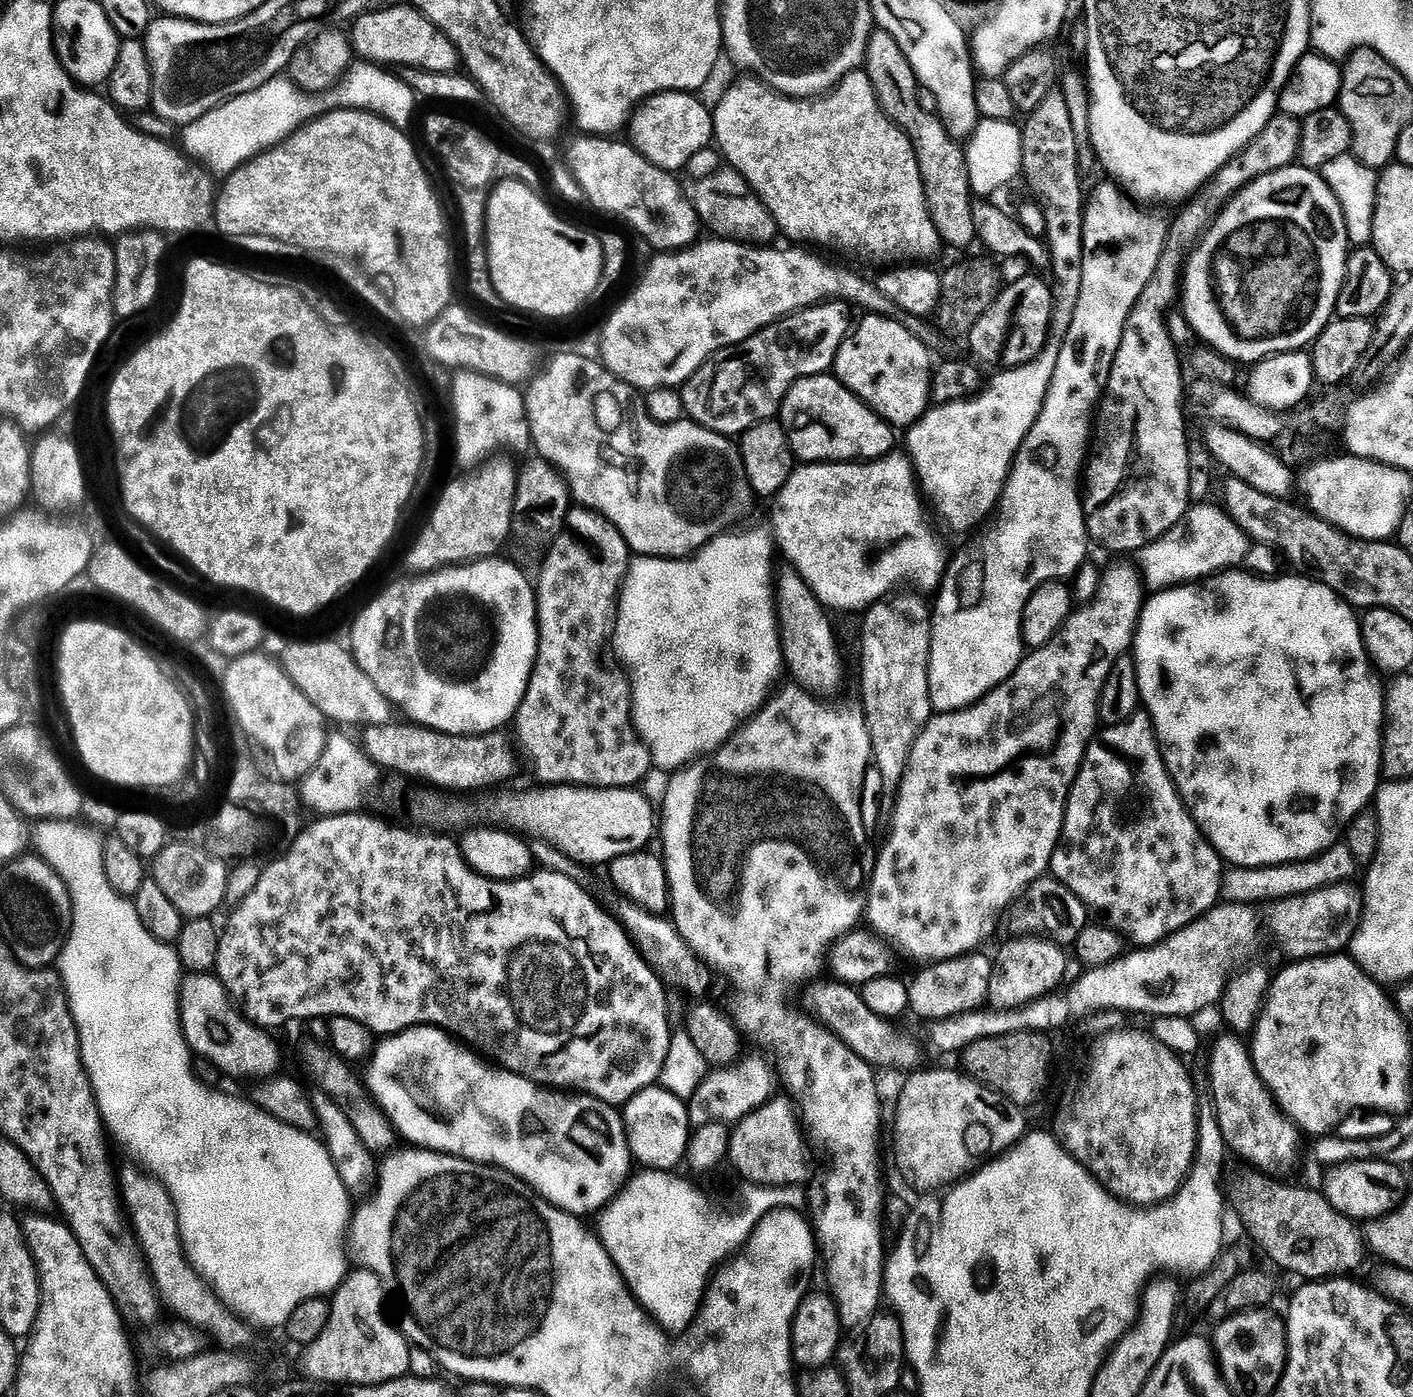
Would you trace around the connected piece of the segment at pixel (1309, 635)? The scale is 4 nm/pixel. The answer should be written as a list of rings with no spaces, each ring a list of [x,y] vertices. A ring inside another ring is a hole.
[[[1228,570],[1215,577],[1216,596],[1212,592],[1203,592],[1200,586],[1177,586],[1167,590],[1160,590],[1156,596],[1147,601],[1143,612],[1140,613],[1140,622],[1134,633],[1134,659],[1136,661],[1136,673],[1138,674],[1138,690],[1140,691],[1140,703],[1143,711],[1147,712],[1152,719],[1152,731],[1156,733],[1156,743],[1160,745],[1160,756],[1164,759],[1164,765],[1168,771],[1168,777],[1175,784],[1180,799],[1190,809],[1192,818],[1200,831],[1204,834],[1204,839],[1220,853],[1221,857],[1229,865],[1238,868],[1268,868],[1272,864],[1293,864],[1299,860],[1309,860],[1319,856],[1333,844],[1337,843],[1338,833],[1342,826],[1353,820],[1359,812],[1365,811],[1373,803],[1374,797],[1382,783],[1380,771],[1380,750],[1382,747],[1383,712],[1384,712],[1384,688],[1376,681],[1377,673],[1374,665],[1368,659],[1368,652],[1364,649],[1364,634],[1361,621],[1353,607],[1342,600],[1339,594],[1335,593],[1330,586],[1326,586],[1309,578],[1304,574],[1293,574],[1294,576],[1277,575],[1275,578],[1265,578],[1255,575],[1248,570]]]

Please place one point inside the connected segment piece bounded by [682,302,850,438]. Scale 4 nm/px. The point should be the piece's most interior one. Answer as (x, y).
(736, 388)

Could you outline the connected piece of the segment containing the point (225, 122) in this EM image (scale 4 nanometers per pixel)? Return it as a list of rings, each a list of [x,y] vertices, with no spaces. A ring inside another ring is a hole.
[[[288,78],[266,82],[258,90],[236,96],[213,112],[198,117],[193,124],[183,125],[183,151],[193,161],[201,160],[214,175],[227,178],[255,156],[288,139],[307,121],[321,115],[326,105],[316,96],[319,95],[309,94]]]

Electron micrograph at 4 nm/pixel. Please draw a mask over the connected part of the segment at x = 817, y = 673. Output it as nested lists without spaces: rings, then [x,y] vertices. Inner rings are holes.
[[[794,570],[787,571],[781,571],[775,583],[776,619],[780,625],[780,648],[784,652],[785,665],[789,669],[792,667],[792,676],[796,679],[793,681],[812,697],[836,696],[844,684],[844,664],[840,661],[840,648],[836,645],[836,636],[832,633],[831,622],[828,621],[829,613],[803,578]]]

